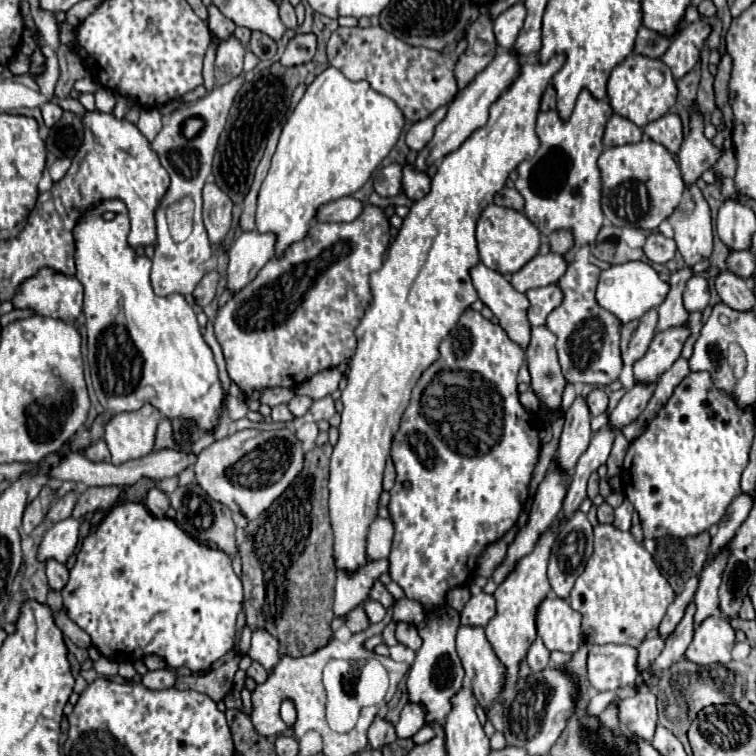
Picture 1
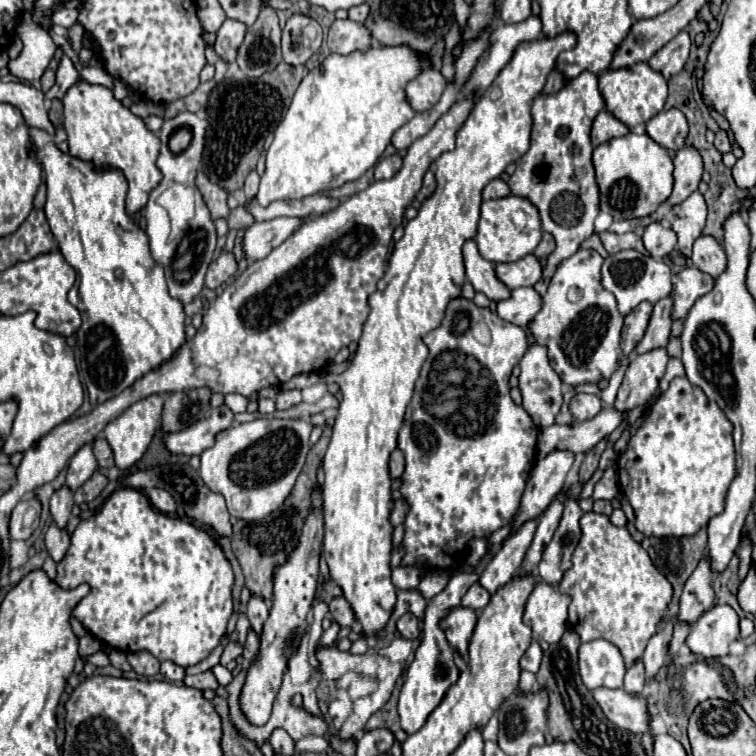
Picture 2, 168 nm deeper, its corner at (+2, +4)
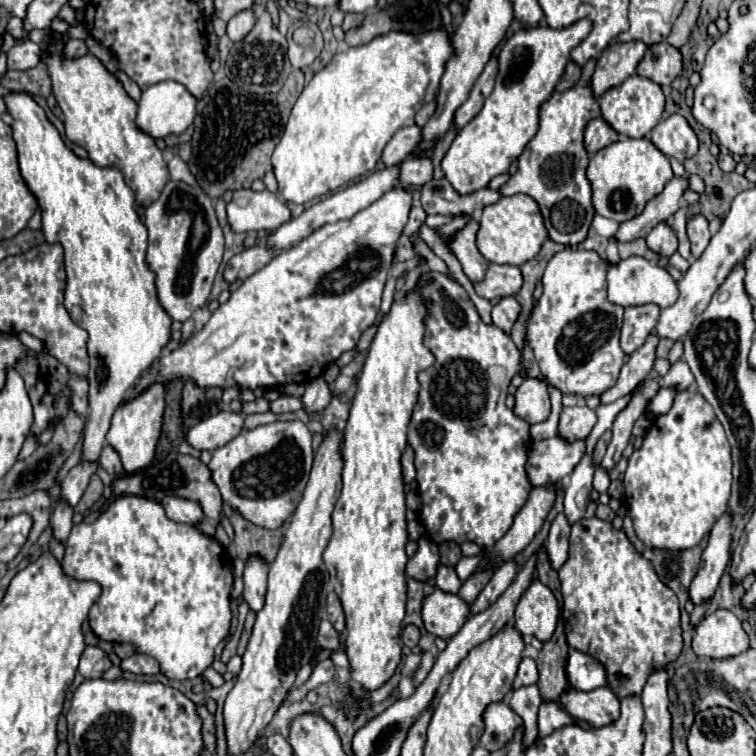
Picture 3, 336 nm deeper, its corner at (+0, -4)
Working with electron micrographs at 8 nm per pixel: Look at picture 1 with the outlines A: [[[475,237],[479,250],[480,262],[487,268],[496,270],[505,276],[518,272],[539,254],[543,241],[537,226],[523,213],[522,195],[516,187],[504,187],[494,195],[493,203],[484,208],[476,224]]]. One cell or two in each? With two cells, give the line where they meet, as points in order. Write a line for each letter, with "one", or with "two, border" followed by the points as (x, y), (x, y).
A: two, border (493, 203), (508, 207), (522, 211)

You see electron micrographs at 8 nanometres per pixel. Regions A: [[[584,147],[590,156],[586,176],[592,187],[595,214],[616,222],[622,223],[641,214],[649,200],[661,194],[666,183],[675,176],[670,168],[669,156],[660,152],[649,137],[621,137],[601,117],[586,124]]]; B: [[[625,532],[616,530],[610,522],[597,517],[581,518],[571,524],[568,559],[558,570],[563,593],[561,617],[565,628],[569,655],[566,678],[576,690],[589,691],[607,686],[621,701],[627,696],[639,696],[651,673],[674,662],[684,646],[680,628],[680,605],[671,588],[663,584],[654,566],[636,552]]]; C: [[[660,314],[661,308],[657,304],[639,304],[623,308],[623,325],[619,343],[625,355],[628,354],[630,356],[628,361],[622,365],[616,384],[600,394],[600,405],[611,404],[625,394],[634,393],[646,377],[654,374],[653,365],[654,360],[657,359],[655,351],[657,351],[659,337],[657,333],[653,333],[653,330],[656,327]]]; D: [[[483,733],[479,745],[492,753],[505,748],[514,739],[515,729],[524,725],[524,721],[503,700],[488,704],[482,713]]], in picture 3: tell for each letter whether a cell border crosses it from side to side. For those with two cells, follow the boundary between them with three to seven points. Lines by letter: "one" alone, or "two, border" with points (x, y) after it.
A: two, border (620, 136), (605, 146), (590, 156)
B: two, border (570, 650), (572, 648), (578, 649), (593, 657), (603, 668), (607, 685)
C: two, border (652, 333), (643, 344), (630, 355)
D: one

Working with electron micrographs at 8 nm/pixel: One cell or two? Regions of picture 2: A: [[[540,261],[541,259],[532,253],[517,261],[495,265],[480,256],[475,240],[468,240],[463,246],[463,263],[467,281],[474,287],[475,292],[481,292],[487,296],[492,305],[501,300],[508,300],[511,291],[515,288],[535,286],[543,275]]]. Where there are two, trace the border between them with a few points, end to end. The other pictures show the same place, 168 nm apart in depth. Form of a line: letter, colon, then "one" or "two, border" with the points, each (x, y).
A: two, border (495, 265), (495, 275), (511, 290)

